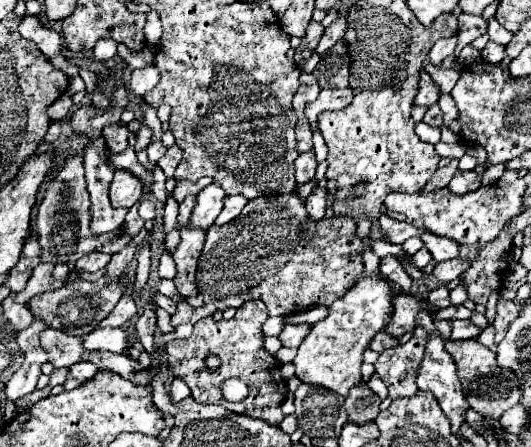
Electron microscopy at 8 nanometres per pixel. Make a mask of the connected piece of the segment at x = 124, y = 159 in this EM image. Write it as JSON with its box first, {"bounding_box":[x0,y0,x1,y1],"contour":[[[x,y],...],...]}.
{"bounding_box":[106,146,152,188],"contour":[[[128,146],[124,152],[120,152],[120,154],[114,154],[114,152],[110,152],[108,148],[106,148],[106,154],[108,154],[108,158],[114,162],[114,166],[116,168],[124,168],[124,170],[130,170],[132,174],[136,174],[144,184],[146,184],[146,188],[150,188],[150,182],[152,182],[152,174],[138,162],[138,158],[136,158],[136,152],[132,150],[132,146]]]}

